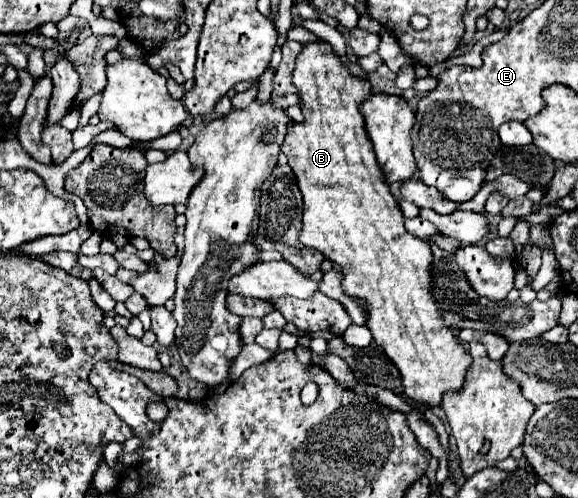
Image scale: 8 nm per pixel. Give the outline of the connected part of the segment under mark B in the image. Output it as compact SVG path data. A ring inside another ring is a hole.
M323 41L307 43L297 55L293 83L301 91L301 111L305 115L305 123L289 127L281 151L287 155L303 195L303 225L299 241L305 247L317 249L325 259L341 267L343 291L365 303L365 325L373 333L375 345L381 347L399 369L403 397L427 407L437 407L441 405L445 391L459 391L463 387L471 355L459 345L453 329L445 325L443 313L431 295L431 247L427 241L415 239L405 229L401 207L389 191L383 171L377 165L373 145L365 131L365 121L359 113L359 105L371 95L371 85L351 77L339 57Z

